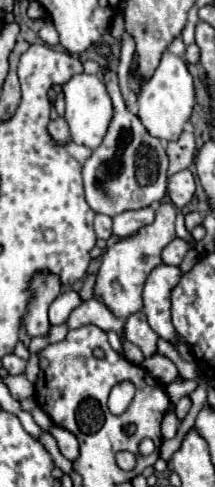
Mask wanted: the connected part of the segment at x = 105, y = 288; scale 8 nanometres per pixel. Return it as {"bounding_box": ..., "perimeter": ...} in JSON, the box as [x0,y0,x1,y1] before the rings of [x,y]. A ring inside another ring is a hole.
{"bounding_box":[96,204,176,318],"perimeter":[[[158,204],[156,208],[156,218],[152,224],[140,228],[134,236],[128,236],[124,240],[118,240],[112,244],[104,256],[102,256],[102,266],[96,276],[96,298],[102,300],[118,318],[128,318],[134,312],[140,312],[142,308],[142,288],[148,278],[148,274],[156,268],[162,266],[162,250],[166,244],[170,244],[176,238],[174,232],[174,220],[176,220],[176,210],[172,204]]]}

